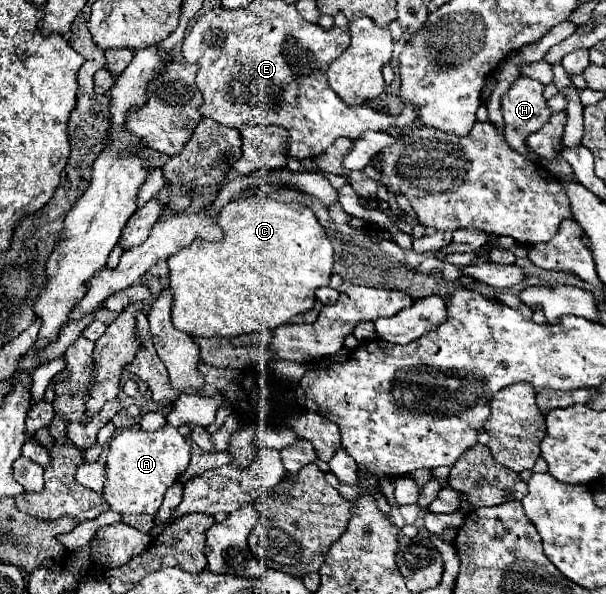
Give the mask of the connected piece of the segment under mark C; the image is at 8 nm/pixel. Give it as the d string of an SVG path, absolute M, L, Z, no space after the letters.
M254 194L254 196L248 196L248 198L238 198L238 200L232 200L230 204L226 204L220 214L218 214L218 226L224 228L226 232L226 238L222 242L204 242L204 240L194 240L188 248L182 248L178 254L174 254L170 260L168 260L168 268L170 268L170 278L168 278L168 284L174 292L174 308L172 308L172 322L178 330L190 334L190 336L206 336L206 338L212 338L212 336L224 336L224 338L232 338L232 336L240 336L242 334L250 334L256 332L262 332L264 330L274 330L282 324L286 324L292 316L296 314L304 314L308 310L314 308L314 302L316 302L316 288L322 288L322 286L328 286L330 282L330 276L332 276L332 264L334 264L334 250L332 250L332 244L324 232L324 228L320 226L318 218L314 216L314 212L300 204L300 202L280 202L280 200L274 200L270 196L264 196L264 194Z

